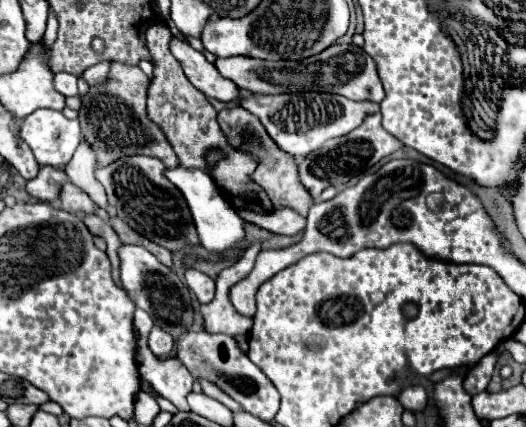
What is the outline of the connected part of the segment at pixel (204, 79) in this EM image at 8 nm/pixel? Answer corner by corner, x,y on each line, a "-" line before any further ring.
172,38
170,50
176,56
176,60
182,64
184,74
188,76
192,86
196,86
204,96
216,98
220,102
238,102
238,100
242,100
240,98
240,88
236,84
232,84
232,80
222,78
216,72
216,66
210,64
204,58
204,54
196,52
190,44
186,44
178,38

